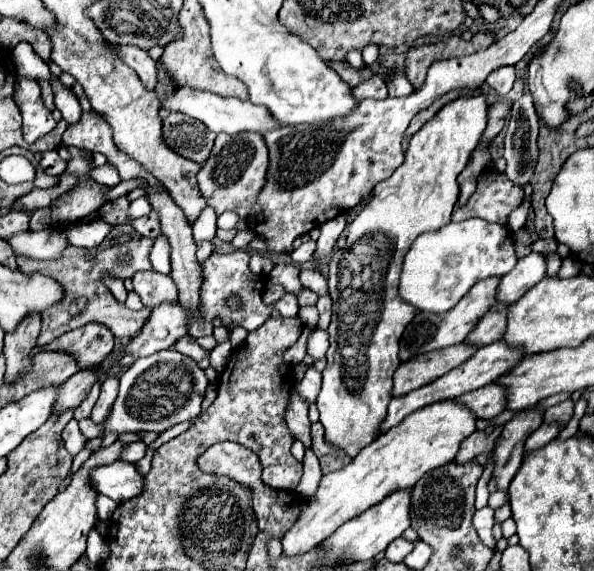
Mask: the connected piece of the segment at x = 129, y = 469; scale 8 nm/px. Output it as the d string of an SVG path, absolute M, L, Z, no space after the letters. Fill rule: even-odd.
M116 461L104 467L96 467L90 471L90 485L96 493L114 499L116 503L124 503L144 489L144 477L136 471L134 463Z

